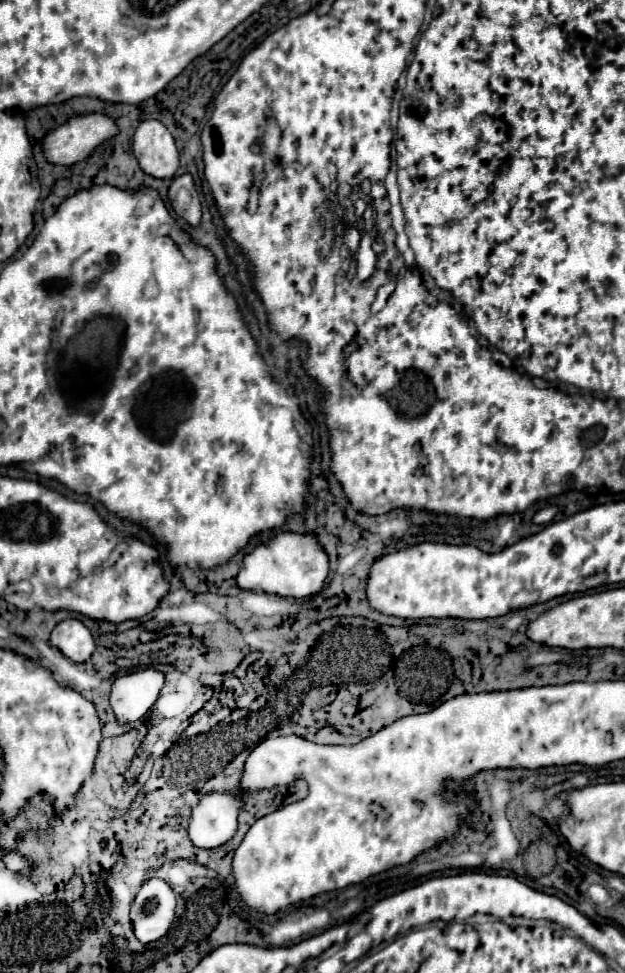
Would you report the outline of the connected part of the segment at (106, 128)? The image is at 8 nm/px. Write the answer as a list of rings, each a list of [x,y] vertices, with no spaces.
[[[79,115],[49,133],[43,141],[43,151],[51,163],[73,165],[87,159],[95,147],[115,133],[117,125],[107,115]]]

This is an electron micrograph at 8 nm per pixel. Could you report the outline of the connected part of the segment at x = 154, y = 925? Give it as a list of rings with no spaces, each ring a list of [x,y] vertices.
[[[149,879],[131,905],[131,923],[141,943],[161,939],[175,917],[175,893],[163,879]]]

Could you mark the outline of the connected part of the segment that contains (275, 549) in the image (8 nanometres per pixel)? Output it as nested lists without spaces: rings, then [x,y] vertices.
[[[283,531],[271,541],[253,549],[245,555],[241,571],[237,575],[237,585],[249,591],[265,591],[281,597],[309,597],[321,591],[329,573],[329,561],[323,547],[317,543],[313,533],[289,533]]]

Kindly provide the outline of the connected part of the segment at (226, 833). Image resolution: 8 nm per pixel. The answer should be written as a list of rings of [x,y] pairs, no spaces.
[[[209,793],[191,811],[189,837],[197,847],[213,849],[227,843],[237,831],[239,801],[233,795]]]

